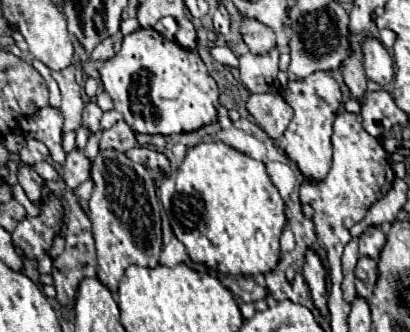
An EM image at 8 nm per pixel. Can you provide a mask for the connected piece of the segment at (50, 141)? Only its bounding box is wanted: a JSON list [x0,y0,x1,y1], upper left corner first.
[19,107,66,164]

